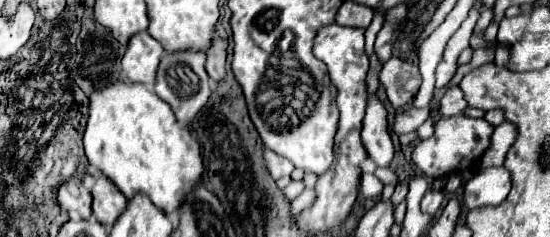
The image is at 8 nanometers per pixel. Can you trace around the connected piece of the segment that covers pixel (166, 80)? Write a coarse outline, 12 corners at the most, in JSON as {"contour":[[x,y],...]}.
{"contour":[[203,52],[165,54],[155,92],[179,122],[207,104]]}

